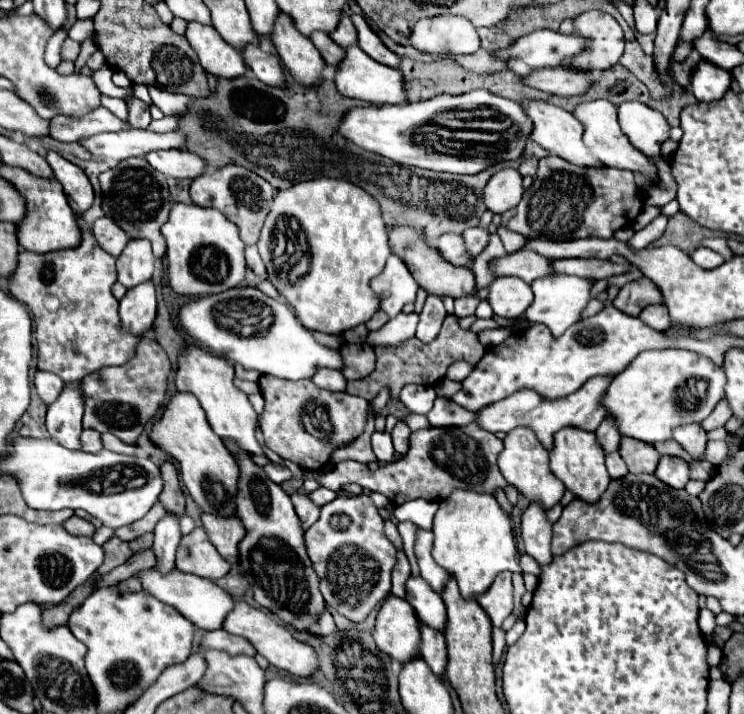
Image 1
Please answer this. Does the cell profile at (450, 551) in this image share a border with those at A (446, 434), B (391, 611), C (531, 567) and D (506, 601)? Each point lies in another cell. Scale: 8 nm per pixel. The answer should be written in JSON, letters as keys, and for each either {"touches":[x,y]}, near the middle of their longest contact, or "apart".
{"A":{"touches":[466,489]},"B":"apart","C":{"touches":[518,562]},"D":{"touches":[493,580]}}

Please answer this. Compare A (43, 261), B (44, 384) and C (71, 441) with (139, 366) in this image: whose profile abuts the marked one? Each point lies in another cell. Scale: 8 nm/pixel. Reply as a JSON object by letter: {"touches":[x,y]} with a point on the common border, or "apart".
{"A":{"touches":[113,366]},"B":"apart","C":{"touches":[83,405]}}

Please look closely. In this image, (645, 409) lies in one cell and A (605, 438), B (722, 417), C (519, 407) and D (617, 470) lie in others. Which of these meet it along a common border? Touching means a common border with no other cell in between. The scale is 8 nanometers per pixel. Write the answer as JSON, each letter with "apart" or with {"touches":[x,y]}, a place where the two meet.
{"A":{"touches":[615,423]},"B":{"touches":[713,408]},"C":{"touches":[605,394]},"D":"apart"}

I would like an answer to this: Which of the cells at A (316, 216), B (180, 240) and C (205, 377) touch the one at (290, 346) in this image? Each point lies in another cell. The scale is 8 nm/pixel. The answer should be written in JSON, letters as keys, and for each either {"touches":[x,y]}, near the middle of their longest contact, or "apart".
{"A":{"touches":[302,323]},"B":{"touches":[216,293]},"C":{"touches":[213,353]}}

